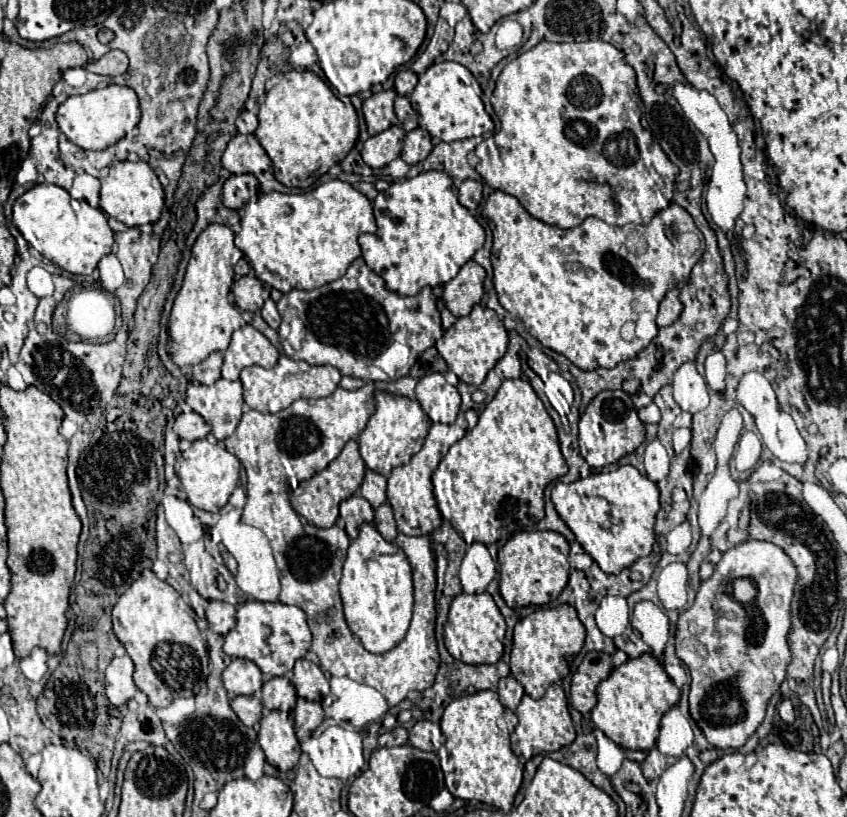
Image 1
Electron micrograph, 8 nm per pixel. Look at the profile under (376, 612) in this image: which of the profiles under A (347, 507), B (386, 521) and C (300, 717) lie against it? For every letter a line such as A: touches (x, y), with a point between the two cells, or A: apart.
A: touches (359, 529)
B: touches (381, 534)
C: apart

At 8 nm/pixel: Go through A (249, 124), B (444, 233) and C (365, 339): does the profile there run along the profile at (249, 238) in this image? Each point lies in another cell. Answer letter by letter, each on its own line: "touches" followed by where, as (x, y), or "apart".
A: apart
B: touches (368, 232)
C: touches (324, 283)

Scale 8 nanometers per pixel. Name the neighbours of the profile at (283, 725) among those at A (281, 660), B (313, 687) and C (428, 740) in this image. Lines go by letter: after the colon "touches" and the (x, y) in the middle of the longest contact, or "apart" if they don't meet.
A: apart
B: apart
C: apart

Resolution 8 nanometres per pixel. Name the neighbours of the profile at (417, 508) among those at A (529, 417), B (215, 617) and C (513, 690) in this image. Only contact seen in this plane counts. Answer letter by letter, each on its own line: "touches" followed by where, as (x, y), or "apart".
A: touches (433, 472)
B: apart
C: apart

